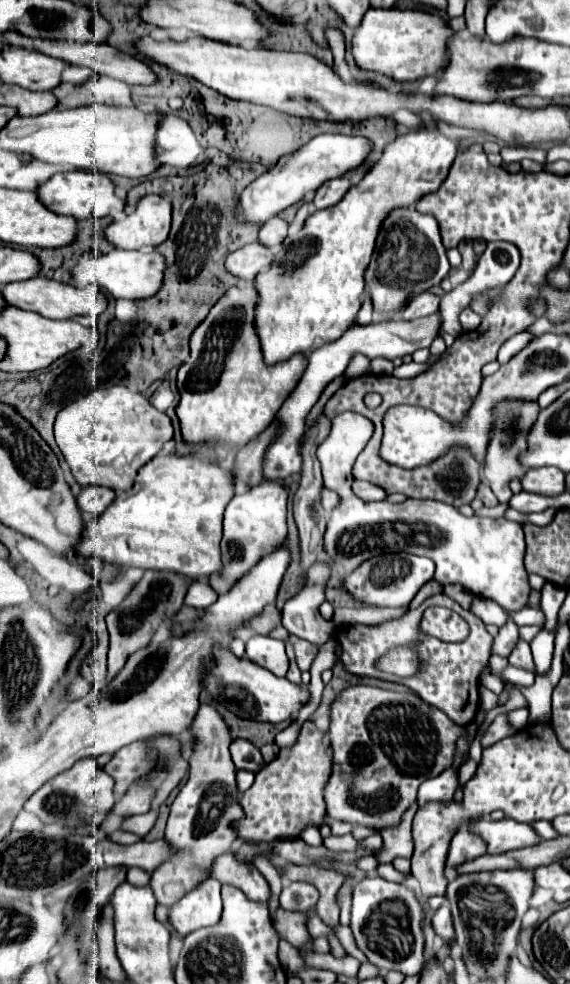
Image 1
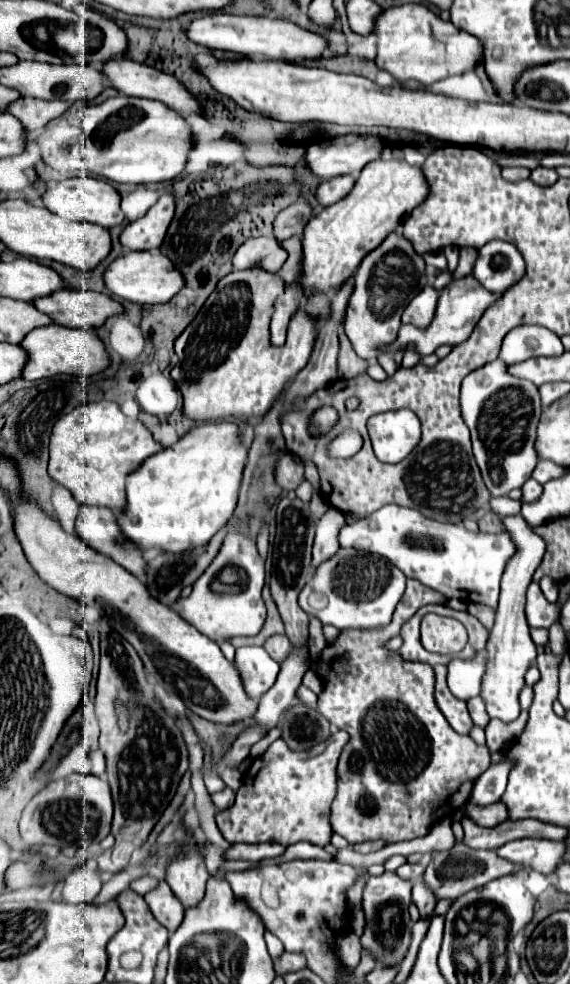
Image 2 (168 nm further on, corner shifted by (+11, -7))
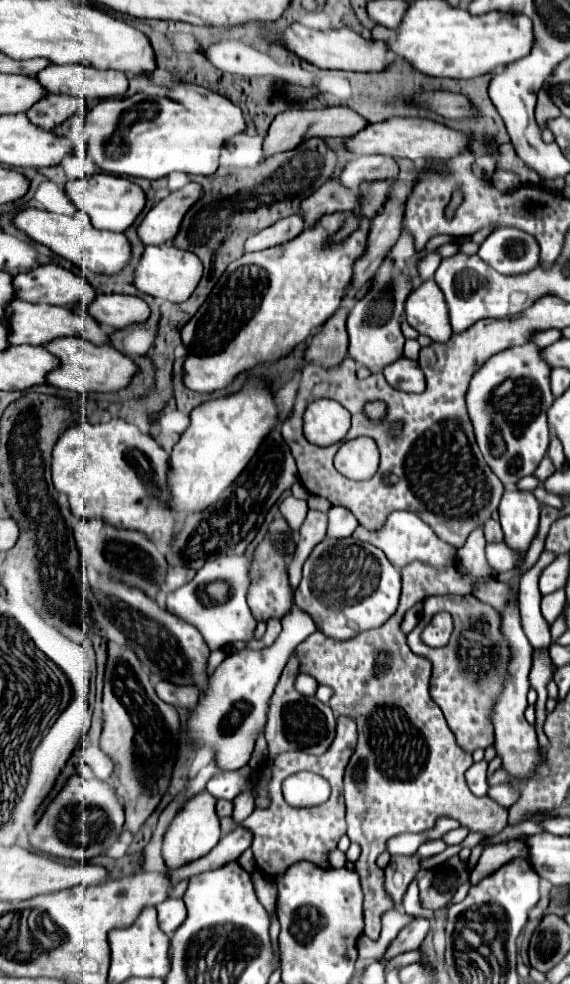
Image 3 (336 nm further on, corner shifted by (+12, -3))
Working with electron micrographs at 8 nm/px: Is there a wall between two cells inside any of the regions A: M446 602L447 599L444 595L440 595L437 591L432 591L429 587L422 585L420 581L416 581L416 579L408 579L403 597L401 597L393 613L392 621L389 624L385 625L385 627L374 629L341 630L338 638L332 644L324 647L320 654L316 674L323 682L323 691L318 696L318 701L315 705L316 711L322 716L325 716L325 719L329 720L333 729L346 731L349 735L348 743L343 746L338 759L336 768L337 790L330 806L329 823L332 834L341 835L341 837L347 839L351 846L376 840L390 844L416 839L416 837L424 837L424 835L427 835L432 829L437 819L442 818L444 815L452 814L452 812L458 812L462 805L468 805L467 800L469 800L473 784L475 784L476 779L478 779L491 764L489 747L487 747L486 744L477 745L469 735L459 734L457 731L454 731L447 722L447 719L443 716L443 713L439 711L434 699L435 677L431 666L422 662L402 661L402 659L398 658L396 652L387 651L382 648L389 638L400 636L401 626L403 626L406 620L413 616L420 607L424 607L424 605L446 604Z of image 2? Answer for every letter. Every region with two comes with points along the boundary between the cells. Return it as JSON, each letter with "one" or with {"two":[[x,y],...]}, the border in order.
{"A":"one"}

